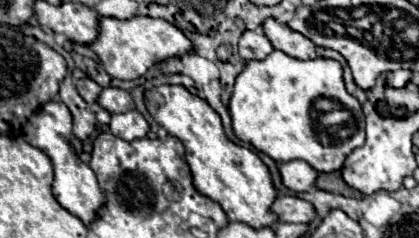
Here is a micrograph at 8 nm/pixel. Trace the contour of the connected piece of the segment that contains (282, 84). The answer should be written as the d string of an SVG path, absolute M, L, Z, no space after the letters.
M272 50L264 60L248 60L234 82L228 104L236 138L252 144L258 152L268 154L274 162L290 162L298 158L308 162L316 172L340 170L346 156L365 143L365 134L358 129L348 138L332 140L332 134L340 130L332 128L328 136L322 138L312 122L310 108L316 98L328 96L352 110L360 110L360 102L346 92L342 74L342 64L336 60L296 60L280 50Z

